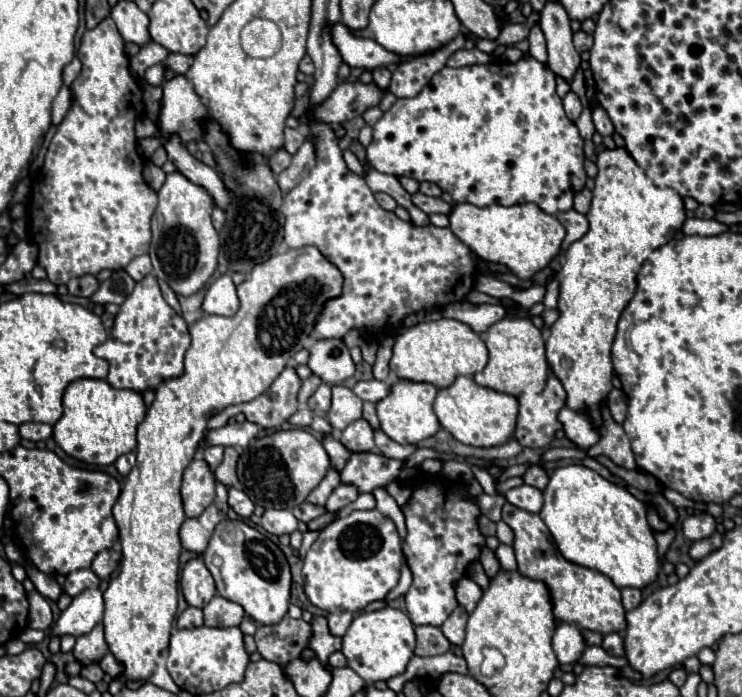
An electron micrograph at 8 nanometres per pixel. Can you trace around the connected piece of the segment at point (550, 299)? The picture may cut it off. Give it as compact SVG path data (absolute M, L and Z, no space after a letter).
M552 280L548 284L548 290L546 290L546 296L544 296L542 304L546 306L546 310L552 310L552 308L558 306L558 282L556 280Z

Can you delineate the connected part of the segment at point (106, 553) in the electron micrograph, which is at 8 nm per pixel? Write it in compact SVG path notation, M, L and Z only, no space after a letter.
M106 549L100 552L94 562L91 564L91 569L96 572L98 578L102 580L108 580L110 574L118 568L120 563L121 555L114 549Z

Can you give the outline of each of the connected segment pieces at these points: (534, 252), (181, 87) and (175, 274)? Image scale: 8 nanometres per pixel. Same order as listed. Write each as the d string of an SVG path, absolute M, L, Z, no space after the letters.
M454 204L450 218L450 230L476 252L482 260L506 266L520 280L530 280L536 272L546 268L558 254L566 236L564 226L556 216L546 214L536 204L516 204L516 206L486 206L478 208L474 204Z
M176 76L164 82L164 98L158 120L164 138L168 134L178 134L184 144L202 138L200 120L204 118L206 106L196 96L192 84L184 76Z
M172 172L166 176L166 182L158 190L158 208L152 216L152 242L150 242L148 256L154 266L154 276L158 280L164 280L176 294L182 294L182 296L194 294L196 290L200 290L206 284L206 280L214 274L214 270L218 266L220 240L218 240L218 232L212 226L210 212L212 212L212 196L208 194L206 188L192 184L180 172Z

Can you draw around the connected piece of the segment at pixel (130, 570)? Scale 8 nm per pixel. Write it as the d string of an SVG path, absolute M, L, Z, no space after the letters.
M304 246L304 248L288 248L284 254L270 256L264 264L256 264L256 268L248 274L248 278L236 288L240 298L240 308L234 316L204 316L198 322L188 326L188 332L192 336L192 346L188 348L184 356L186 372L182 370L180 376L164 380L156 388L156 398L152 406L146 412L146 418L138 426L138 448L136 448L136 466L128 474L122 494L118 502L114 504L114 520L120 530L120 542L122 542L122 564L120 572L114 580L110 580L108 590L104 592L104 632L110 652L126 666L124 678L128 680L146 680L160 660L160 654L168 648L170 640L170 628L176 614L176 598L178 598L178 558L180 558L180 526L186 520L180 500L180 484L182 474L188 468L188 464L194 460L196 452L204 444L206 438L206 422L216 414L222 412L228 406L244 404L260 396L270 388L270 384L276 380L276 376L286 368L288 354L272 354L268 352L260 340L258 340L258 318L262 314L262 308L282 290L282 288L294 288L296 284L302 284L304 280L312 278L316 286L324 286L324 300L338 298L342 292L342 274L340 270L316 248L316 246Z

